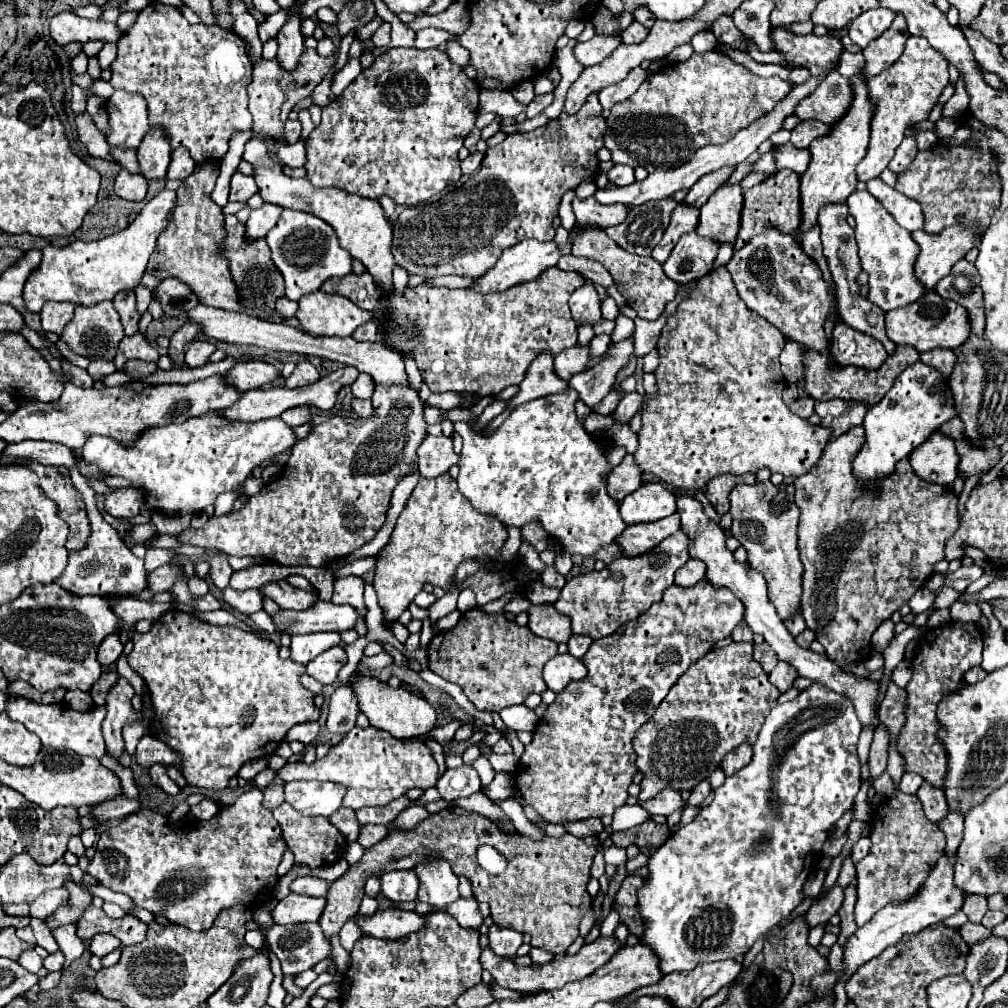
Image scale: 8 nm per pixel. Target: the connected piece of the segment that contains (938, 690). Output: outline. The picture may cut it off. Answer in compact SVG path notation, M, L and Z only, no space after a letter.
M952 621L950 627L942 625L924 633L924 637L920 637L920 645L922 649L916 655L916 661L912 663L914 675L906 687L906 723L898 733L896 751L904 757L906 771L922 775L924 781L934 787L942 787L946 775L946 753L942 753L942 747L938 747L934 737L936 705L946 693L962 687L964 671L981 664L982 639L981 636L977 637L974 623Z

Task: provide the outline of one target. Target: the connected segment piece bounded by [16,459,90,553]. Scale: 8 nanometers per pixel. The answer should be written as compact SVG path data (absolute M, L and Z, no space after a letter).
M16 459L18 465L26 465L40 479L40 489L58 505L58 515L68 523L70 537L66 541L66 549L72 553L74 549L82 549L86 537L90 535L90 521L86 513L86 503L80 491L72 485L70 477L62 475L56 467L40 465L34 459Z

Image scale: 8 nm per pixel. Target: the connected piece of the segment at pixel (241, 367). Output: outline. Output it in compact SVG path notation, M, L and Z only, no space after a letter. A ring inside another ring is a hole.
M246 361L246 363L236 363L230 371L224 373L224 381L238 389L240 393L258 389L278 377L278 371L274 365L264 363L264 361Z

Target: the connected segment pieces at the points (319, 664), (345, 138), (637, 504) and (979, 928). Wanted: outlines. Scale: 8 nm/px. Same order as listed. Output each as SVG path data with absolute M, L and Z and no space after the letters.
M330 647L328 651L320 653L306 665L306 673L318 679L320 683L334 683L338 677L338 671L346 665L348 657L342 647Z
M388 49L386 53L382 53L380 57L374 59L370 69L364 69L346 89L340 97L336 97L330 105L326 105L322 109L322 123L310 133L308 141L306 141L306 165L304 169L308 171L308 181L316 187L340 187L346 189L348 193L356 193L360 197L366 199L380 199L382 195L388 195L396 205L416 205L420 201L430 199L432 195L444 191L446 187L454 185L460 179L460 163L458 163L458 151L464 143L464 137L474 129L474 119L476 119L476 111L478 111L478 93L480 93L480 85L476 81L472 81L470 77L466 77L464 69L456 63L450 61L450 57L438 49Z
M644 483L620 501L620 513L626 525L658 521L674 513L674 499L660 483Z
M966 923L966 925L960 927L960 933L962 933L962 937L964 937L964 941L966 941L968 945L974 945L976 941L990 937L992 931L986 929L984 925L978 925L978 923Z

